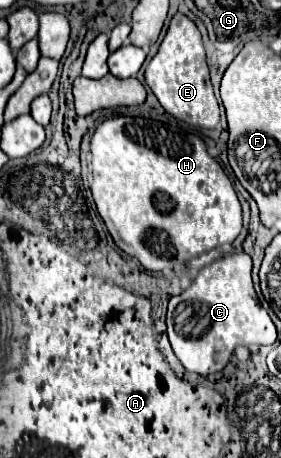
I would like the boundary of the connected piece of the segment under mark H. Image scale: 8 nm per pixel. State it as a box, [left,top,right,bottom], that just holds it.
[90,116,242,270]

